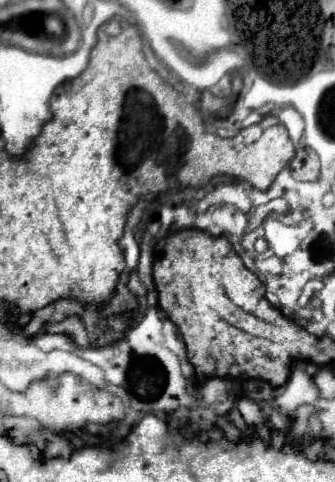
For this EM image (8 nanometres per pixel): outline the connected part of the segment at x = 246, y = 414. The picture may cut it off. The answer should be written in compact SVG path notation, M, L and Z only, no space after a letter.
M239 399L237 409L241 411L245 423L249 423L249 425L261 425L261 423L267 423L267 419L263 417L259 405L253 403L253 401L249 401L249 399Z

